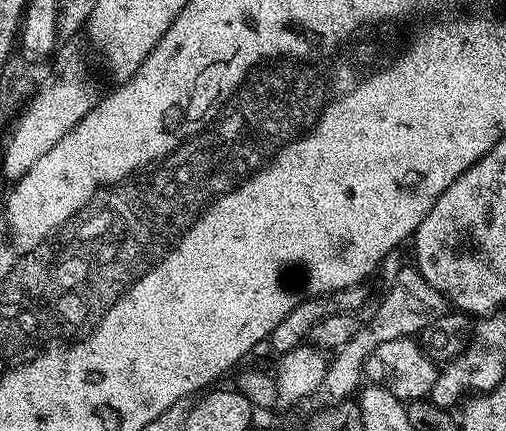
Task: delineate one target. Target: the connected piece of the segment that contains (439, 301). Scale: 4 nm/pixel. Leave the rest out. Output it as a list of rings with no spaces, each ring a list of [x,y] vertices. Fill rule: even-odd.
[[[403,266],[398,272],[398,277],[389,285],[390,288],[386,292],[386,297],[379,302],[378,308],[370,322],[363,323],[362,328],[357,332],[356,339],[359,343],[365,344],[371,349],[378,345],[389,342],[390,340],[415,337],[426,329],[436,319],[440,319],[448,310],[448,301],[444,294],[440,294],[440,290],[433,288],[422,275],[418,273],[417,267]]]

